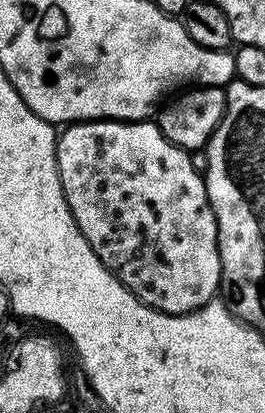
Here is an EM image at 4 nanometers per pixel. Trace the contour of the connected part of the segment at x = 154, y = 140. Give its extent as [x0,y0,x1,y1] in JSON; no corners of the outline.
[56,119,220,315]

